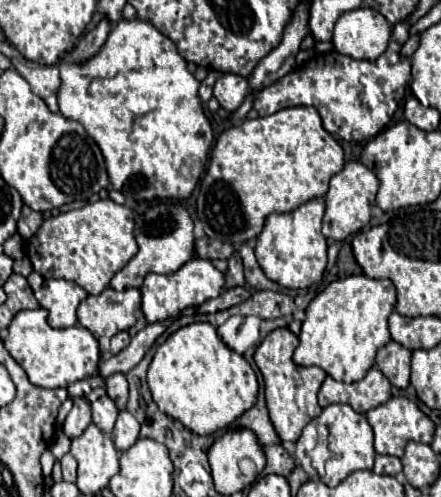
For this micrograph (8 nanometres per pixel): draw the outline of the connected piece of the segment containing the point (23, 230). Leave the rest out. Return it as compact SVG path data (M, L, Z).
M24 205L22 207L22 215L20 215L20 219L18 219L18 233L24 237L24 239L30 239L36 231L38 231L38 227L42 225L42 213L38 213L38 211L32 211L28 205Z

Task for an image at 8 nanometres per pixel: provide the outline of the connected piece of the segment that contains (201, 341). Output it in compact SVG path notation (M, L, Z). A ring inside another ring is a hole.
M202 321L180 327L158 345L148 369L148 387L160 411L198 435L228 427L256 403L258 395L258 379L250 363L218 337L216 327Z

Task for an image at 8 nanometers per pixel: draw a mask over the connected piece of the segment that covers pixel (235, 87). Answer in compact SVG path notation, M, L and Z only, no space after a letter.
M224 73L214 85L214 97L226 111L236 111L248 95L248 79Z

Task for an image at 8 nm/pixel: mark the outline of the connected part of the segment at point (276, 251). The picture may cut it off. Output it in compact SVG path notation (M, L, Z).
M310 199L290 213L266 217L266 225L256 241L256 259L268 279L290 289L304 289L320 281L326 269L326 237L322 235L324 199Z

